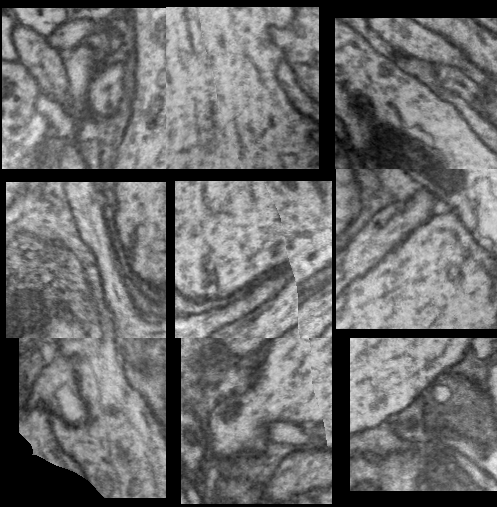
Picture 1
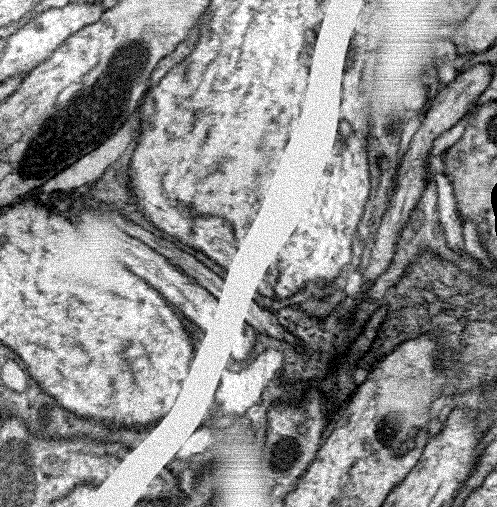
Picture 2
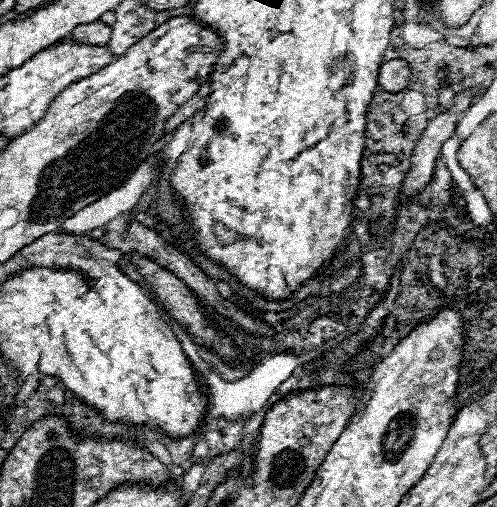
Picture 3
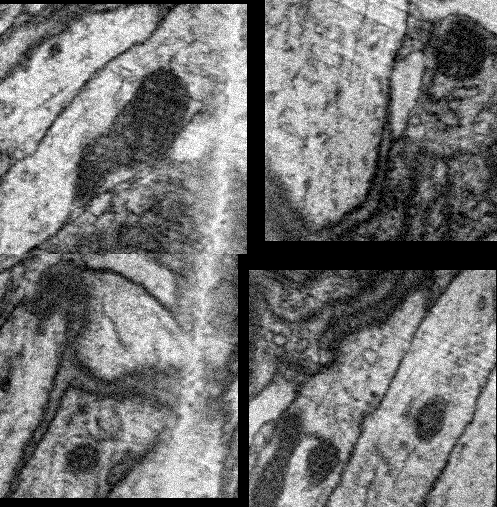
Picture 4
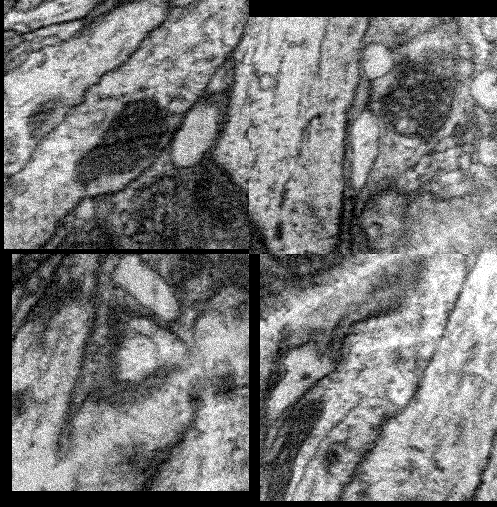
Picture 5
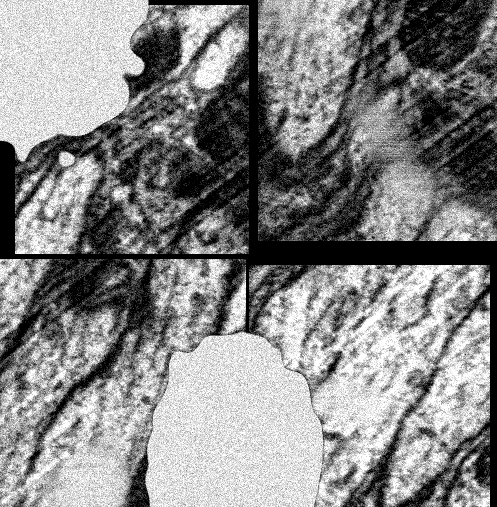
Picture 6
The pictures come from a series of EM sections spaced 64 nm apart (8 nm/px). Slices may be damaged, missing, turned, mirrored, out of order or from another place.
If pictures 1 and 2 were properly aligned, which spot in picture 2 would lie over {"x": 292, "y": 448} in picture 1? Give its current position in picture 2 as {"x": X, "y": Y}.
{"x": 177, "y": 469}

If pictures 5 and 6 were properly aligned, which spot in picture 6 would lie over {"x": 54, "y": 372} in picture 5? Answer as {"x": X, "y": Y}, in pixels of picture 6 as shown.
{"x": 14, "y": 285}

